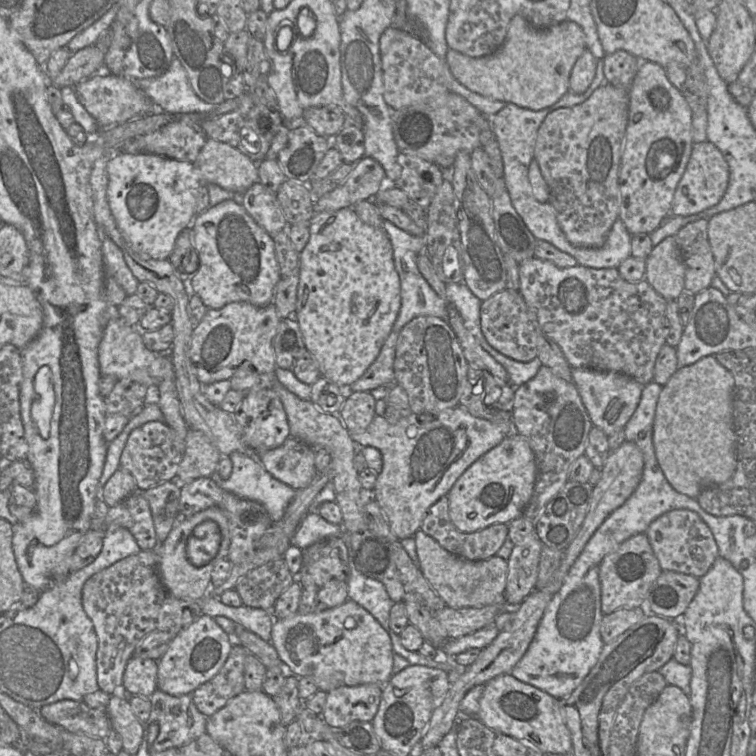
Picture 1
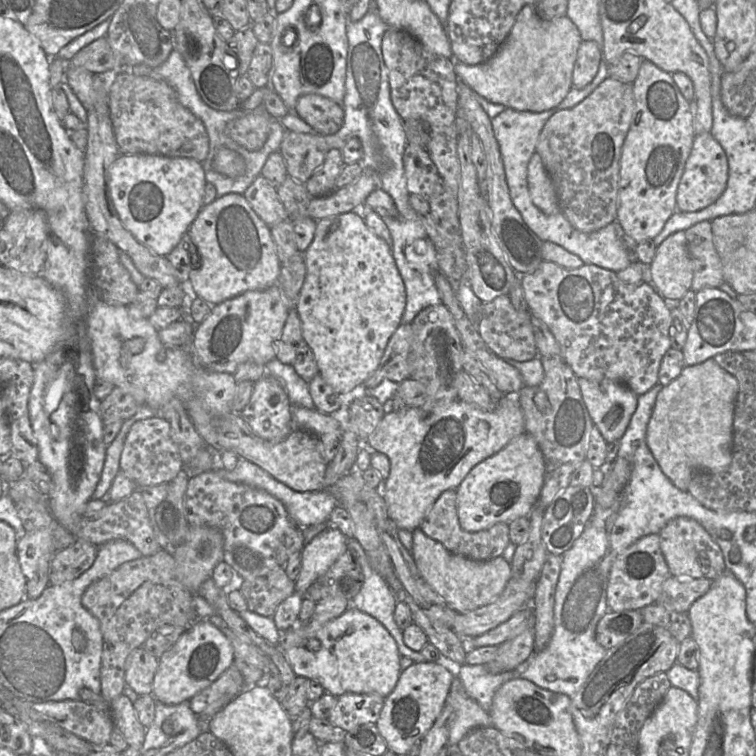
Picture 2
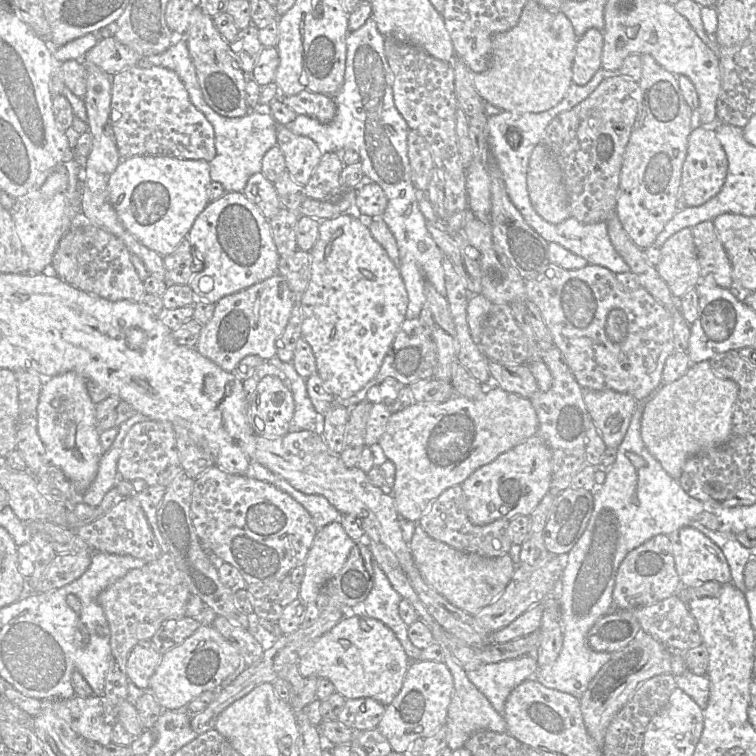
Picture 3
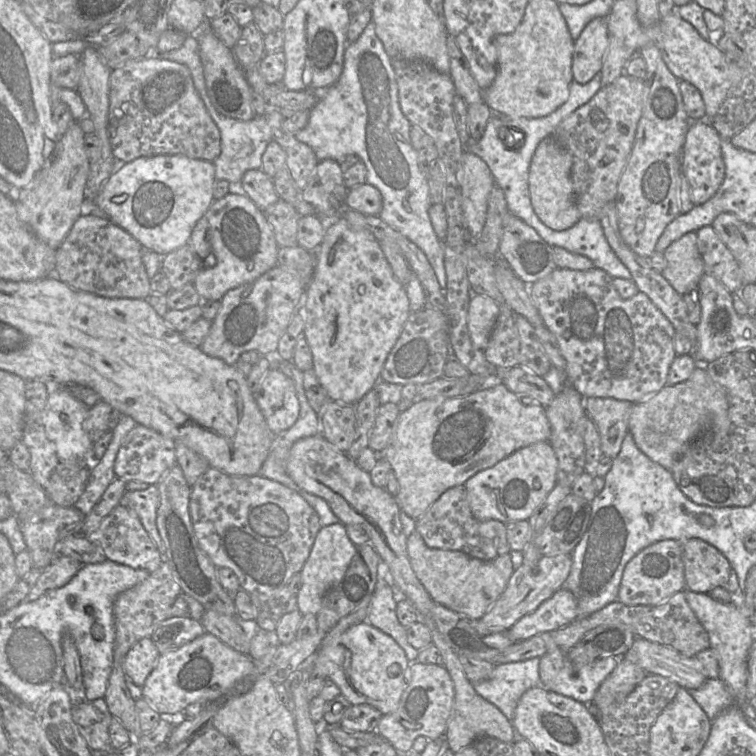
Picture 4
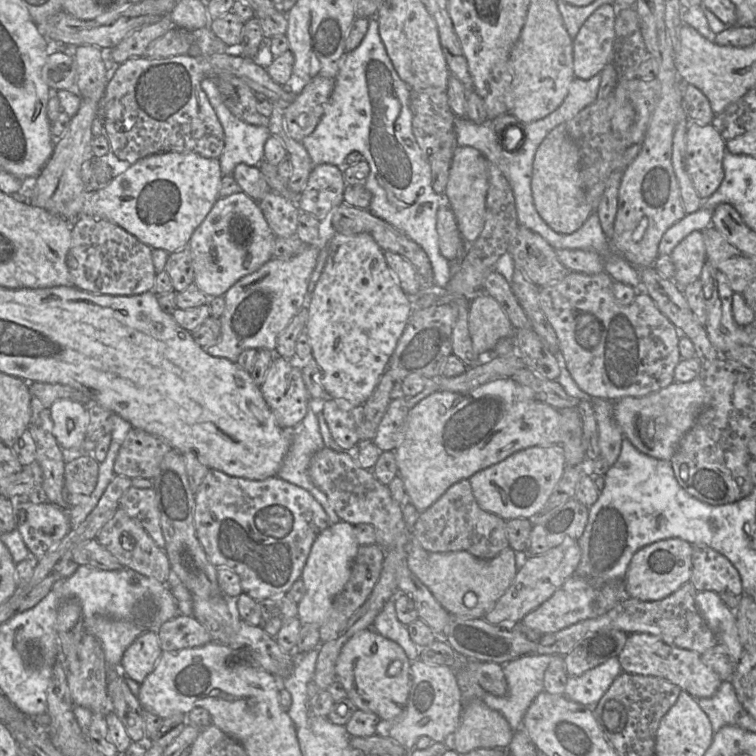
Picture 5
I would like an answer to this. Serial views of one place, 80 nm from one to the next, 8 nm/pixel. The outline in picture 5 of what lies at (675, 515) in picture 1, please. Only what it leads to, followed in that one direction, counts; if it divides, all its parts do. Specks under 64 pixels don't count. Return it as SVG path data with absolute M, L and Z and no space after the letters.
M692 544L692 574L690 582L697 592L729 592L741 596L744 591L740 574L723 554L704 545Z

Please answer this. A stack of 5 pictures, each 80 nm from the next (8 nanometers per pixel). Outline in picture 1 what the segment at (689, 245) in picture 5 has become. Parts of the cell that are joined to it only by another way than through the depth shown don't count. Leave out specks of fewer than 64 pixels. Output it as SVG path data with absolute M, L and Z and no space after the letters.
M675 236L653 247L645 263L645 279L665 300L677 300L684 291L685 264Z

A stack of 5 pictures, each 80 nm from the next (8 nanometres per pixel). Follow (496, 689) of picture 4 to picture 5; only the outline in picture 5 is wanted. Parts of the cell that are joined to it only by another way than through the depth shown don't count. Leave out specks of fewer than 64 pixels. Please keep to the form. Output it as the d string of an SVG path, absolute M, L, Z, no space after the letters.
M531 653L501 665L507 681L507 694L499 697L485 692L482 695L482 701L489 708L501 713L509 723L512 731L523 729L523 720L526 711L537 695L544 691L544 673L551 659L552 655Z

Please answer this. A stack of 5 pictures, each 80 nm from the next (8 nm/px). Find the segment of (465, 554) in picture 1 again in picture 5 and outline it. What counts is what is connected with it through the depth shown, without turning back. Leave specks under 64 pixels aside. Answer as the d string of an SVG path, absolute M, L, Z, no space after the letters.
M462 479L420 512L411 536L430 552L467 551L479 559L491 559L508 547L505 523L501 517L479 507L469 480Z

